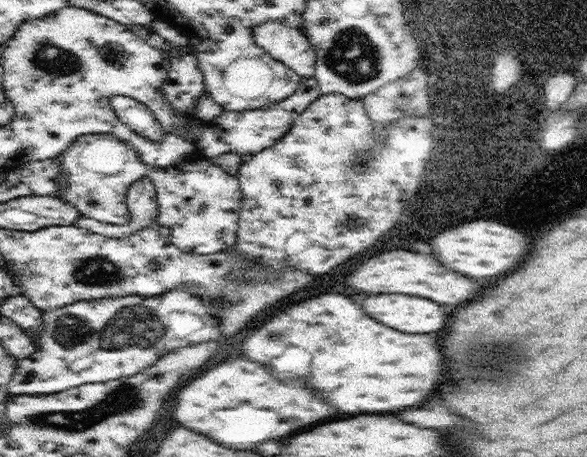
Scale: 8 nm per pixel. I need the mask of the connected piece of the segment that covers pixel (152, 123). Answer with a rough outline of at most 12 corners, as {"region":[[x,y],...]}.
{"region":[[127,96],[109,104],[133,134],[153,142],[163,126],[145,104]]}

